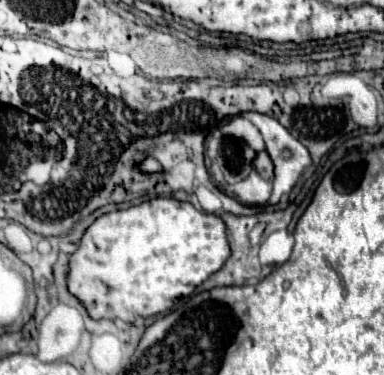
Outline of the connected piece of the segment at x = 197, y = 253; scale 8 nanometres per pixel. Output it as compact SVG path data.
M154 198L138 206L116 210L100 216L82 236L78 252L70 256L68 288L92 312L92 318L134 322L138 316L148 318L168 312L176 298L188 296L206 278L218 272L230 256L228 228L216 214L196 210L190 202L174 198Z

